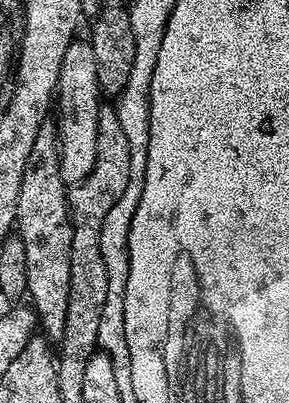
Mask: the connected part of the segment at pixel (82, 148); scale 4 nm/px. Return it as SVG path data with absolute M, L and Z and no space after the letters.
M77 38L62 58L62 70L58 85L60 117L54 120L60 137L60 169L65 184L80 184L94 170L94 158L98 158L98 118L102 107L102 93L98 86L98 62L94 62L94 50L87 39Z

